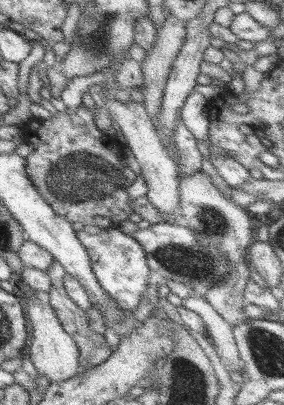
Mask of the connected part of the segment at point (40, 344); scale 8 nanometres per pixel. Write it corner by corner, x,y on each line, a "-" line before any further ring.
23,289
23,310
25,318
30,322
30,342
28,342
28,358
36,370
36,375
44,376
50,384
62,382
77,375
78,370
78,348
72,342
70,335
64,332
58,322
54,311
48,304
47,293

